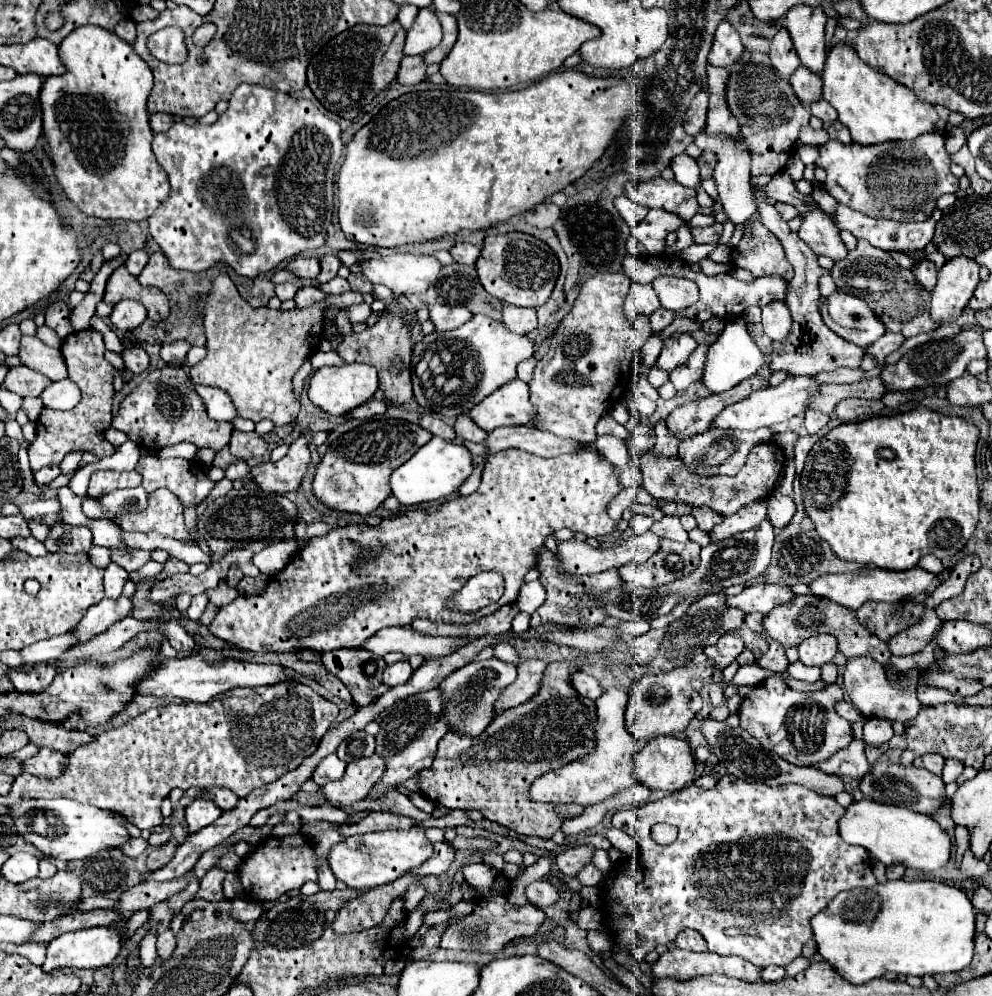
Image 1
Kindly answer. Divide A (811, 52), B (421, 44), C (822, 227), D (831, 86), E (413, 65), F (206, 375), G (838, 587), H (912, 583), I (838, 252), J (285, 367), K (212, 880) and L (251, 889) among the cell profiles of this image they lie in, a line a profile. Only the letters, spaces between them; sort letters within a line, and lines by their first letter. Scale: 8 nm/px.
A
B
C I
D
E
F J
G H
K
L

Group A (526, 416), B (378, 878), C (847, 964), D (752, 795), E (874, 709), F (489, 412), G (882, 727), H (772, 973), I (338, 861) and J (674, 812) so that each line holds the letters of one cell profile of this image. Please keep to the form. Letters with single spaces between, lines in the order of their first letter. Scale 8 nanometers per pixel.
A F
B I
C
D J
E
G
H

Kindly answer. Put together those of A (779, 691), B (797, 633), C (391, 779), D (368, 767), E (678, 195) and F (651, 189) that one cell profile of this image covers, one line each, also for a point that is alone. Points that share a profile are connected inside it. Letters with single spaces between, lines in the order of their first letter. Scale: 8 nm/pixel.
A
B
C
D
E F

